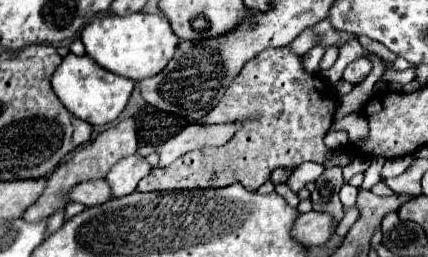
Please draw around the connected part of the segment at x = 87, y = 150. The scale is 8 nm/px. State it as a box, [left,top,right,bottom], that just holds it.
[22,118,138,222]

